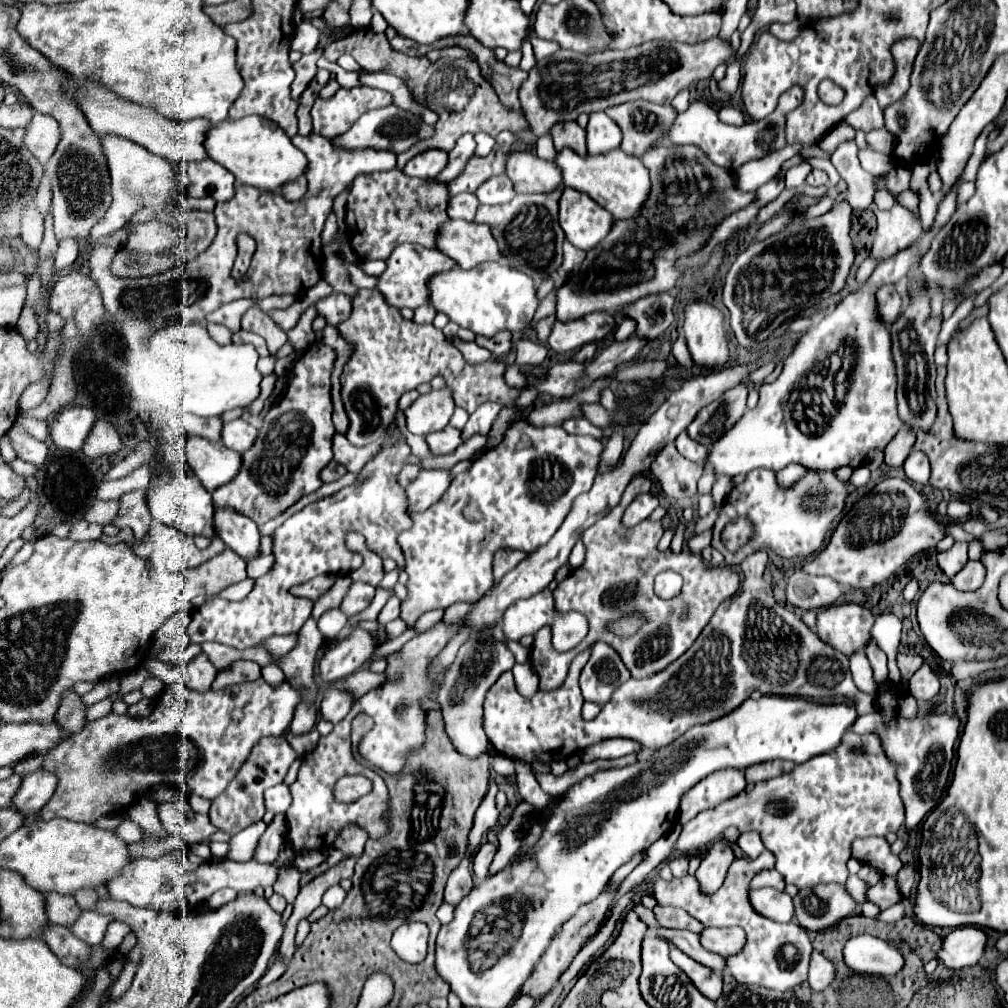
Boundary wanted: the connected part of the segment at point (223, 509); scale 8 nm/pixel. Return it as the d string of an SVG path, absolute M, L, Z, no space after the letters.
M217 506L213 514L213 532L219 540L225 542L227 548L237 552L241 558L249 560L259 554L259 532L257 524L229 506Z

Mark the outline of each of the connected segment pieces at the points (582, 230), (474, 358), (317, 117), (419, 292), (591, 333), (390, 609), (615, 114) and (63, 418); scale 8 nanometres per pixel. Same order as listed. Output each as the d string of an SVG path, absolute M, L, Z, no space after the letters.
M565 188L559 200L559 222L565 238L573 246L591 250L609 234L613 216L597 202L593 202L587 194Z
M467 342L467 362L473 362L473 364L481 364L485 360L489 360L491 354L489 350L477 346L475 342Z
M363 86L355 88L339 88L331 100L315 100L311 110L313 116L313 132L325 138L337 138L337 134L345 134L353 122L365 110L375 110L393 104L393 96L385 90L371 90Z
M401 244L393 250L393 254L385 260L387 268L385 272L377 278L377 290L381 290L381 294L385 294L385 302L389 302L389 306L395 308L417 308L421 304L429 302L429 294L427 294L427 280L443 270L451 270L457 264L441 254L435 248L423 248L419 244Z
M591 312L569 322L555 322L549 334L549 348L555 352L573 352L589 342L601 342L615 330L615 318L609 312Z
M391 594L391 598L389 598L389 600L387 600L387 604L383 606L383 610L381 610L381 614L379 614L377 622L379 622L381 626L385 626L387 622L391 622L391 620L399 618L399 604L401 604L401 600L399 600L395 594Z
M645 100L625 102L605 110L609 118L613 118L623 132L621 150L625 154L641 156L653 142L663 136L675 120L675 112L671 106L659 106Z
M65 406L49 422L49 436L59 450L81 450L95 420L97 416L91 408Z

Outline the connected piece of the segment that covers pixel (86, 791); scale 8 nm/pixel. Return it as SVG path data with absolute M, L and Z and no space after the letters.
M265 680L243 682L221 692L209 690L205 694L197 694L185 684L177 684L165 688L153 712L145 718L117 716L111 712L101 720L89 722L81 732L61 740L59 746L45 754L43 770L55 772L59 776L59 784L53 798L43 806L41 818L65 818L93 824L109 812L128 809L139 795L167 782L179 784L189 794L213 800L225 790L261 736L279 736L289 728L297 702L299 692L287 682L279 688L271 688Z

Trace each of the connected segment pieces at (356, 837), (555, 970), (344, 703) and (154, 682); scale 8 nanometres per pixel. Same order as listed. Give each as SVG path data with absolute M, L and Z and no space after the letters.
M345 826L345 830L341 830L341 834L337 836L337 842L333 846L329 846L327 860L321 866L317 866L315 870L305 872L301 878L301 884L307 884L309 880L323 874L331 866L337 866L337 862L341 862L341 858L349 858L349 854L359 858L363 854L363 846L365 846L367 838L369 838L369 834L365 834L365 830L361 830L359 826Z
M603 892L603 894L601 894L597 900L593 900L591 904L581 906L581 908L577 910L577 914L575 914L569 922L565 922L565 924L561 926L561 930L555 934L553 942L549 944L547 952L541 956L539 964L535 966L533 974L531 974L529 980L525 982L523 992L529 992L529 994L533 994L533 996L537 998L539 994L543 994L543 992L547 992L547 990L551 988L551 984L553 984L553 982L561 976L561 972L571 964L571 960L575 958L575 954L581 950L581 946L597 932L597 926L599 926L601 918L605 916L605 912L607 912L607 908L609 908L613 896L615 896L615 892Z
M333 690L333 694L325 694L319 704L321 718L337 724L339 720L343 720L349 714L353 704L355 702L353 702L353 698L349 698L349 694L341 694L339 690Z
M151 676L151 678L145 680L141 692L143 692L145 698L157 698L163 692L163 688L165 688L165 684L161 684L161 680L157 680L157 678Z

